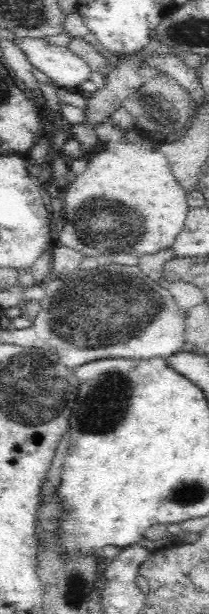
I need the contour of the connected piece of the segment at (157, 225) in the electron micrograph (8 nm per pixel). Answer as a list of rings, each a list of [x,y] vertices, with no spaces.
[[[98,122],[93,126],[94,133],[98,136],[99,144],[104,146],[104,151],[96,154],[94,158],[87,161],[87,167],[84,172],[79,174],[74,178],[74,182],[69,186],[67,191],[62,196],[63,202],[63,214],[62,217],[66,219],[66,224],[64,224],[64,228],[58,236],[59,245],[67,246],[74,250],[74,252],[78,251],[78,254],[81,254],[83,257],[88,256],[98,256],[99,255],[106,255],[112,256],[115,254],[130,253],[140,256],[147,256],[151,255],[152,253],[161,251],[162,249],[172,247],[176,237],[178,236],[179,232],[182,231],[184,228],[186,214],[188,214],[188,204],[187,198],[185,194],[182,192],[182,188],[180,185],[175,181],[174,176],[170,174],[170,169],[167,165],[167,160],[162,157],[162,155],[158,154],[157,146],[153,146],[152,142],[149,139],[144,138],[143,136],[139,135],[139,132],[136,136],[131,137],[128,132],[120,129],[112,122]]]

